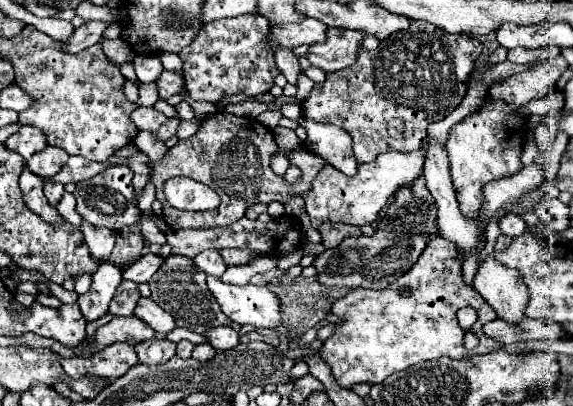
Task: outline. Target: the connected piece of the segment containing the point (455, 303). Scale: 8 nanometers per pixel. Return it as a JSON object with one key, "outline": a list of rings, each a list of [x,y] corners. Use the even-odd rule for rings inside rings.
{"outline":[[[440,234],[430,236],[430,244],[426,244],[426,252],[422,252],[422,256],[412,266],[412,270],[406,272],[398,282],[394,282],[386,290],[354,288],[344,298],[336,300],[336,304],[332,306],[332,312],[338,316],[344,316],[344,322],[340,326],[336,326],[334,336],[330,336],[324,342],[320,356],[330,364],[332,374],[342,388],[350,390],[354,384],[362,384],[362,382],[364,384],[380,384],[390,374],[406,370],[424,360],[432,360],[432,358],[440,358],[440,356],[466,358],[472,354],[488,354],[492,350],[502,348],[502,342],[490,340],[482,332],[482,326],[486,322],[498,318],[496,312],[486,304],[486,300],[482,300],[482,296],[478,296],[478,292],[474,292],[474,288],[470,284],[464,282],[462,264],[458,264],[458,260],[454,260],[454,256],[458,256],[458,248],[454,248],[454,244],[446,242]],[[400,288],[406,288],[408,296],[400,294]],[[462,306],[472,306],[478,312],[478,320],[472,324],[472,332],[480,338],[480,346],[476,350],[464,348],[464,330],[460,328],[460,324],[456,320],[456,312]]]}

